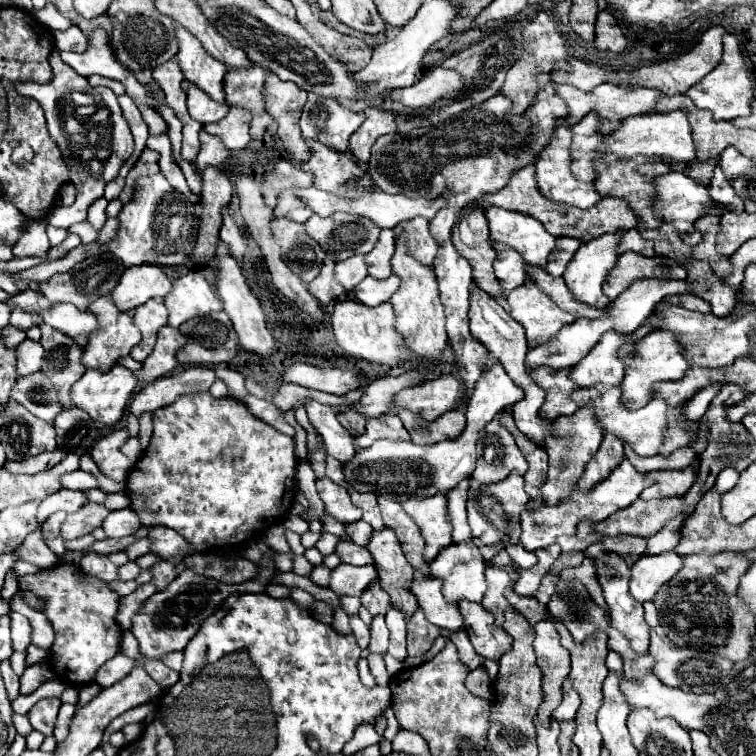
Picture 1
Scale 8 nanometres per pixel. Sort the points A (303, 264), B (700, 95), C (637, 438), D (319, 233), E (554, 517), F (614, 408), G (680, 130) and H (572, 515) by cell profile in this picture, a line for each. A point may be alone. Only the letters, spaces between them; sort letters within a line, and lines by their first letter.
A
B
C F
D
E H
G

